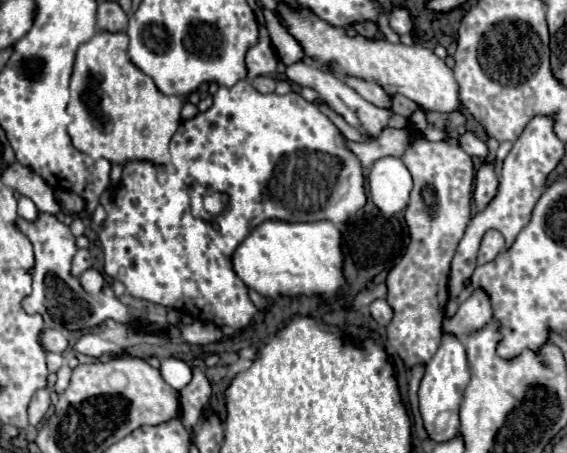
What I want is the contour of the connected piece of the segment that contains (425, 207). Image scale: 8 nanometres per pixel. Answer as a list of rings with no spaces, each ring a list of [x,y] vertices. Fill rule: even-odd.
[[[416,135],[410,147],[406,149],[402,157],[404,165],[408,167],[414,187],[410,191],[410,201],[404,213],[410,243],[406,247],[404,257],[390,269],[386,277],[388,295],[386,301],[394,311],[392,323],[388,323],[388,349],[404,361],[406,369],[412,369],[414,365],[426,365],[428,359],[438,351],[440,339],[442,339],[442,319],[444,319],[444,307],[448,301],[448,273],[450,273],[450,261],[454,257],[456,245],[462,239],[466,225],[470,221],[470,199],[472,199],[472,183],[474,183],[474,167],[470,155],[466,155],[462,149],[452,147],[444,141],[430,143],[424,137]]]

